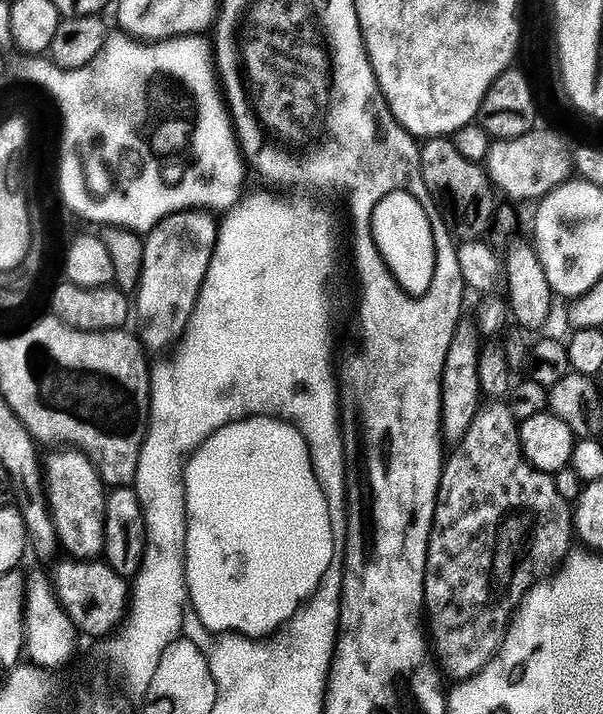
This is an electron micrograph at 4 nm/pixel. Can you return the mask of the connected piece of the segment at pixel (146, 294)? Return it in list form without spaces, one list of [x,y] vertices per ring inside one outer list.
[[[189,210],[161,221],[159,231],[174,234],[168,242],[158,245],[155,235],[145,237],[143,260],[136,282],[138,292],[136,296],[134,294],[134,314],[139,318],[139,330],[136,330],[136,334],[149,353],[160,352],[170,345],[173,347],[183,339],[207,283],[210,262],[216,249],[219,223],[207,211]]]

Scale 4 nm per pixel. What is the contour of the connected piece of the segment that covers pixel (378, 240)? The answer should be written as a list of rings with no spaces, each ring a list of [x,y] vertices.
[[[400,191],[390,193],[386,198],[382,199],[376,205],[370,225],[374,230],[374,238],[372,240],[374,248],[382,256],[387,268],[395,277],[398,285],[405,290],[407,296],[414,299],[422,297],[434,276],[435,268],[435,250],[433,244],[433,232],[431,232],[431,223],[429,221],[427,207],[409,191]]]

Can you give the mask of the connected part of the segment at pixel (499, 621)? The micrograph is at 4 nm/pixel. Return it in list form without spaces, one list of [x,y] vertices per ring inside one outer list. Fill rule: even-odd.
[[[527,460],[522,464],[516,464],[516,480],[508,480],[508,472],[512,472],[512,464],[508,464],[508,468],[504,468],[504,464],[496,464],[496,468],[488,468],[488,472],[484,472],[488,480],[484,480],[484,484],[476,484],[476,488],[472,488],[472,468],[464,468],[464,472],[460,472],[460,464],[445,463],[440,474],[440,495],[436,498],[436,509],[432,515],[432,533],[428,539],[428,557],[424,575],[424,610],[426,632],[430,637],[430,648],[434,653],[435,663],[439,671],[447,679],[449,676],[452,682],[463,682],[474,678],[498,655],[500,647],[504,644],[504,635],[512,625],[512,618],[520,609],[524,597],[536,584],[542,583],[553,575],[568,559],[574,548],[572,545],[572,540],[574,544],[574,512],[570,504],[564,501],[564,496],[556,485],[557,477],[538,471]]]

